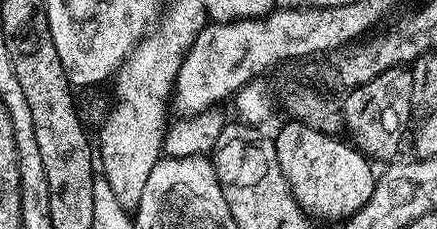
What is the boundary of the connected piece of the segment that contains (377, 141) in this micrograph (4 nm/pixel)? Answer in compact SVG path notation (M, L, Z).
M396 66L388 68L365 86L349 92L350 97L344 106L345 122L363 143L361 146L367 156L383 161L393 160L397 156L394 154L402 147L406 126L412 123L412 89L412 71L405 66Z

